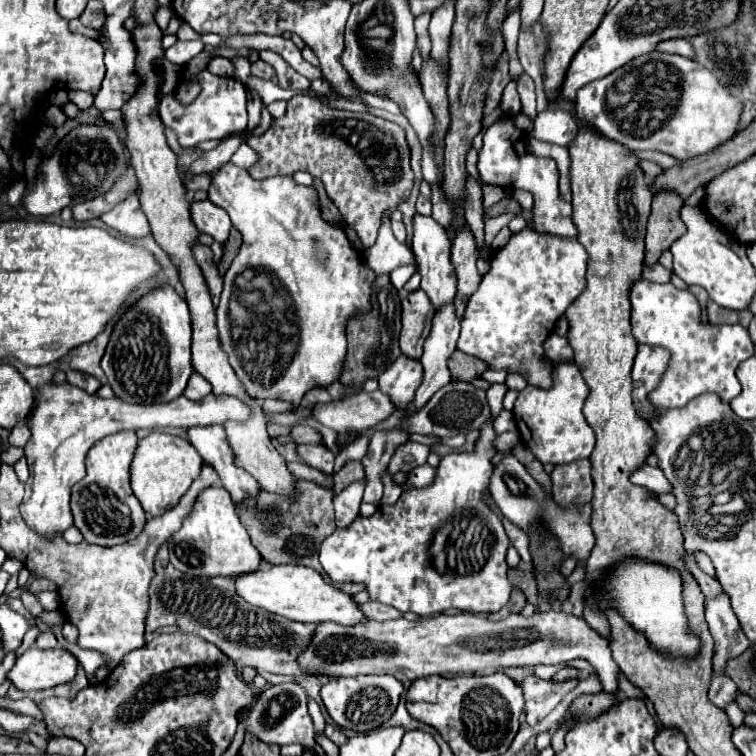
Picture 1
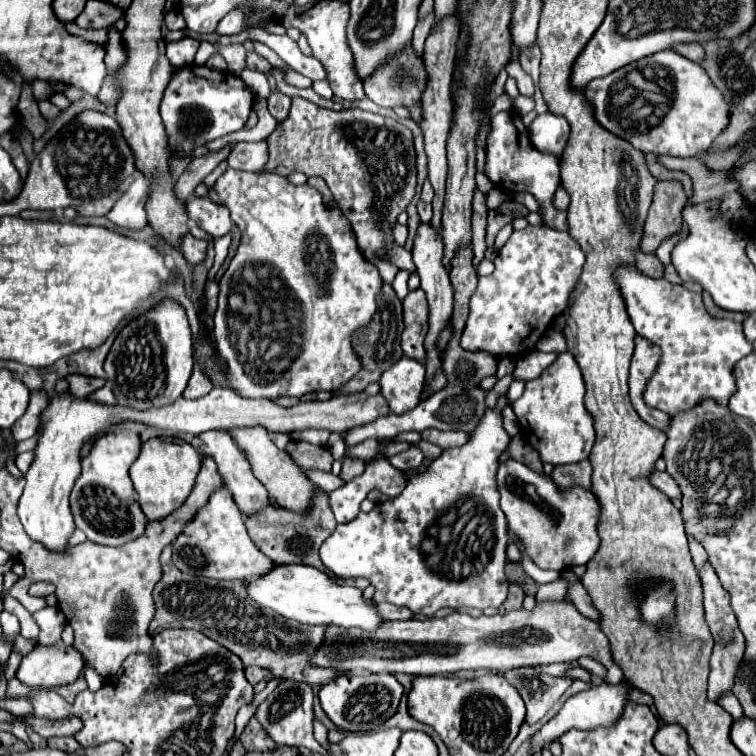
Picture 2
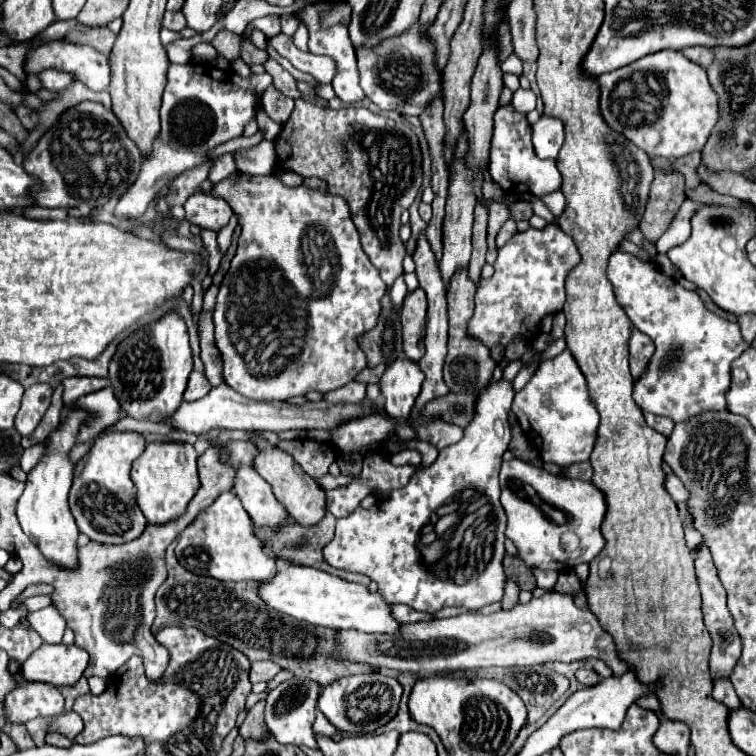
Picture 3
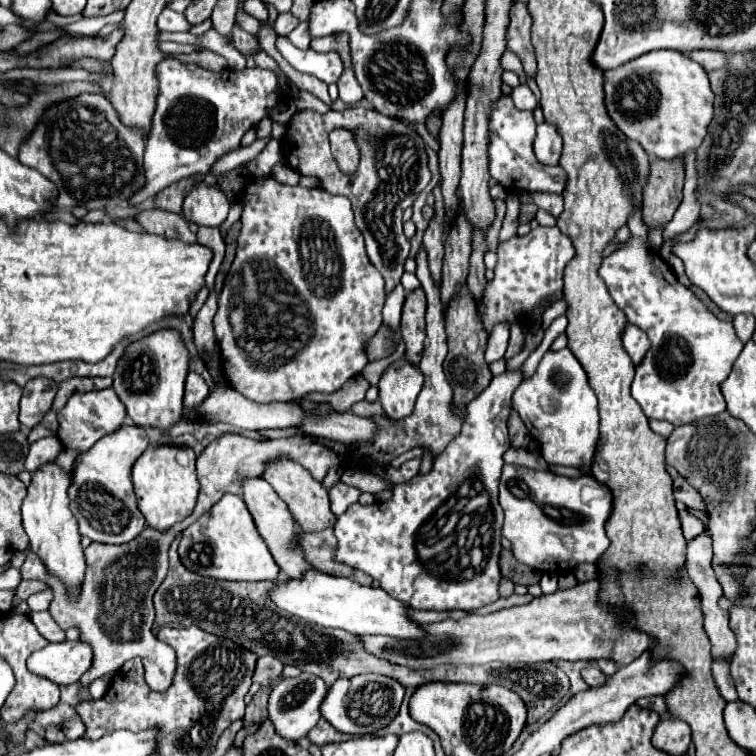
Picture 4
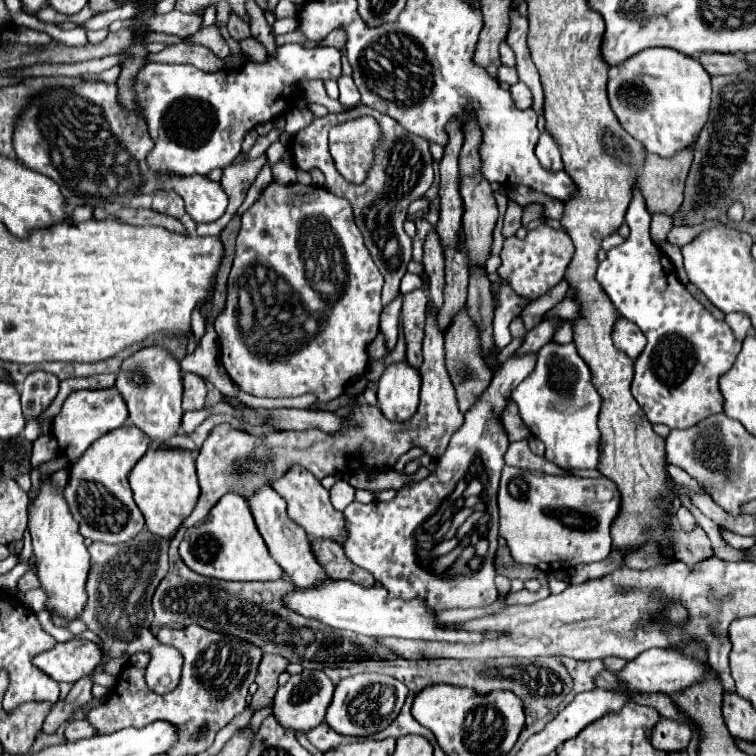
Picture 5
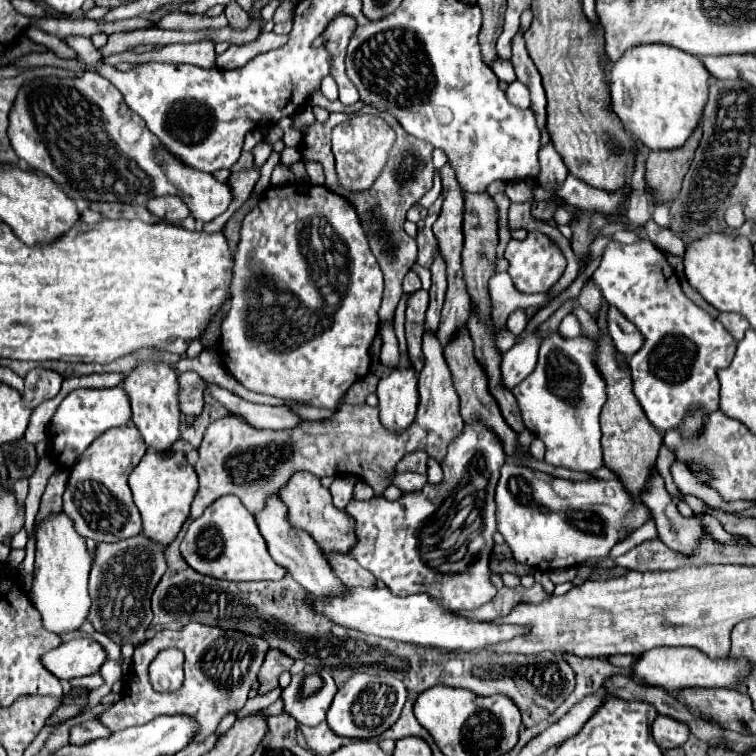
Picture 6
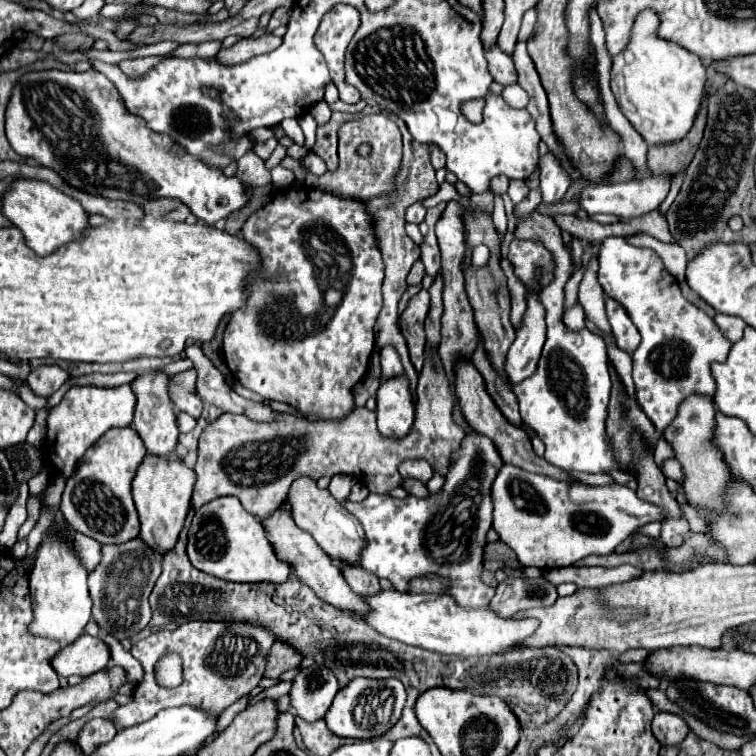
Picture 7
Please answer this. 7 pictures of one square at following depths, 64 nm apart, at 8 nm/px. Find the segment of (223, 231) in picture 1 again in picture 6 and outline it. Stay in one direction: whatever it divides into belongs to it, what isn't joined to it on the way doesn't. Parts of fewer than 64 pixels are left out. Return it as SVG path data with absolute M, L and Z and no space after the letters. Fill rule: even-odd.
M86 72L82 78L42 78L36 82L30 82L28 86L22 86L18 92L18 98L14 102L14 108L10 112L10 126L8 136L12 142L14 152L20 160L28 164L28 168L48 174L56 184L62 186L64 194L68 194L72 200L84 200L84 202L124 202L124 204L142 204L144 200L150 200L150 196L166 196L176 194L184 200L184 204L190 208L190 214L198 222L210 222L216 216L220 216L228 204L232 202L232 194L228 184L214 180L212 174L186 168L180 162L170 160L166 156L166 162L160 160L160 142L150 134L150 130L144 126L144 120L140 120L136 114L126 106L122 94L108 82L104 76L96 72ZM138 122L136 134L134 124ZM132 124L132 126L128 126ZM124 128L130 128L132 134L124 134ZM134 136L134 140L132 140ZM156 144L156 146L152 146Z

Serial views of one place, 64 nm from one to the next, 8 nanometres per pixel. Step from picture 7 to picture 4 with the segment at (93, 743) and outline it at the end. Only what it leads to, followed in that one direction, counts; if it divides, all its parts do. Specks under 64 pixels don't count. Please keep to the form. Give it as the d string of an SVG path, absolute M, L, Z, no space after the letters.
M68 718L68 720L64 720L64 724L62 724L62 732L66 734L66 740L76 740L76 738L80 738L82 734L84 734L84 724L82 724L82 720L80 718Z

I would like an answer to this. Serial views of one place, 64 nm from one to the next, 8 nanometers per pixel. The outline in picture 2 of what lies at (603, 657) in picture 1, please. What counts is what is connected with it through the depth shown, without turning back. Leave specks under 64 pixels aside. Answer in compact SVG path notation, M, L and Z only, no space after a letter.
M542 602L532 612L520 608L504 616L470 616L466 612L454 612L444 618L426 620L400 620L384 622L380 630L356 630L326 626L324 646L312 654L312 666L334 668L340 672L368 670L372 674L452 674L460 670L490 670L508 672L510 668L542 666L542 664L572 664L574 660L588 656L598 660L606 668L604 682L620 684L624 674L612 660L608 638L600 626L582 616L568 602Z

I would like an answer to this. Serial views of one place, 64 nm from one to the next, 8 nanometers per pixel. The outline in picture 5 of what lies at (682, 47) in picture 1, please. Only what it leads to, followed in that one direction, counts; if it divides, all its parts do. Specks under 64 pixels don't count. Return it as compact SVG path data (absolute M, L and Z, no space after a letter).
M702 52L698 54L700 64L706 68L710 76L718 74L742 74L750 66L744 62L742 56L736 54L720 54L720 52Z

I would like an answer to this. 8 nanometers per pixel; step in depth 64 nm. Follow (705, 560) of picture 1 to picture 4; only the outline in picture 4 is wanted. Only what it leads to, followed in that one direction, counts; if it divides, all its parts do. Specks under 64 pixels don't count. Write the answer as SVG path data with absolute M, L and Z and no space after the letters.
M688 510L679 511L679 518L683 535L686 540L691 540L704 532L702 522L692 515Z

